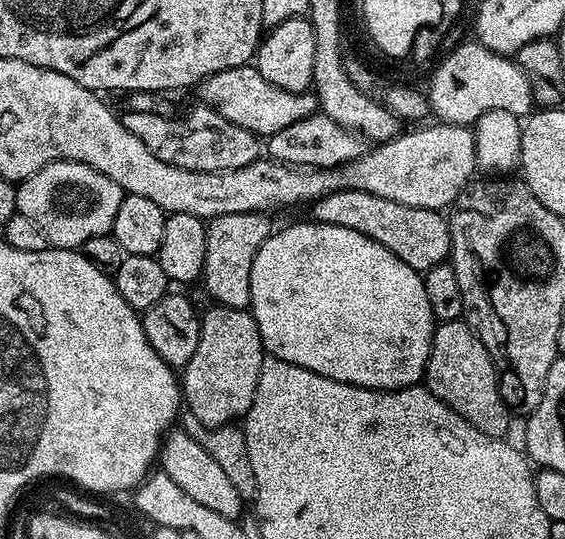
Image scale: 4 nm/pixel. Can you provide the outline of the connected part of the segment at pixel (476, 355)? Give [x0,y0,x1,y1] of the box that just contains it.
[424,319,509,439]

